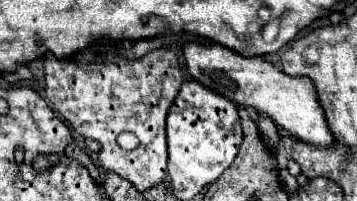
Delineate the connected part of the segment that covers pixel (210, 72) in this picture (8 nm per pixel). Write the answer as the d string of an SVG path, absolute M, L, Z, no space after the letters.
M188 42L184 46L184 58L188 72L206 88L230 98L238 106L254 108L256 112L266 112L280 128L288 130L300 142L308 142L310 146L332 146L334 138L328 130L322 106L316 98L316 90L308 78L292 78L280 72L274 64L270 64L262 56L244 58L226 50L220 44L198 44Z

